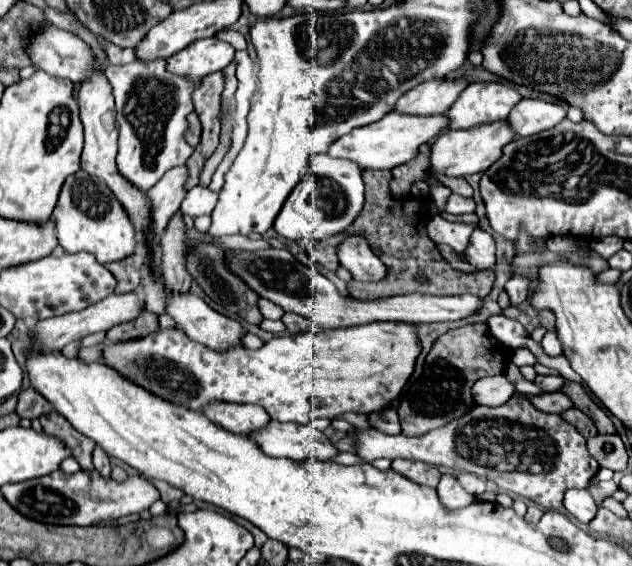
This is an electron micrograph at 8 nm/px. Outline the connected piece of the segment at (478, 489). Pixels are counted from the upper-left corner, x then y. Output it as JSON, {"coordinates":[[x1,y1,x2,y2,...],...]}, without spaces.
{"coordinates":[[459,474,457,476,459,484,473,496,481,496,485,492,485,480,481,480,479,476,473,476,473,474]]}

